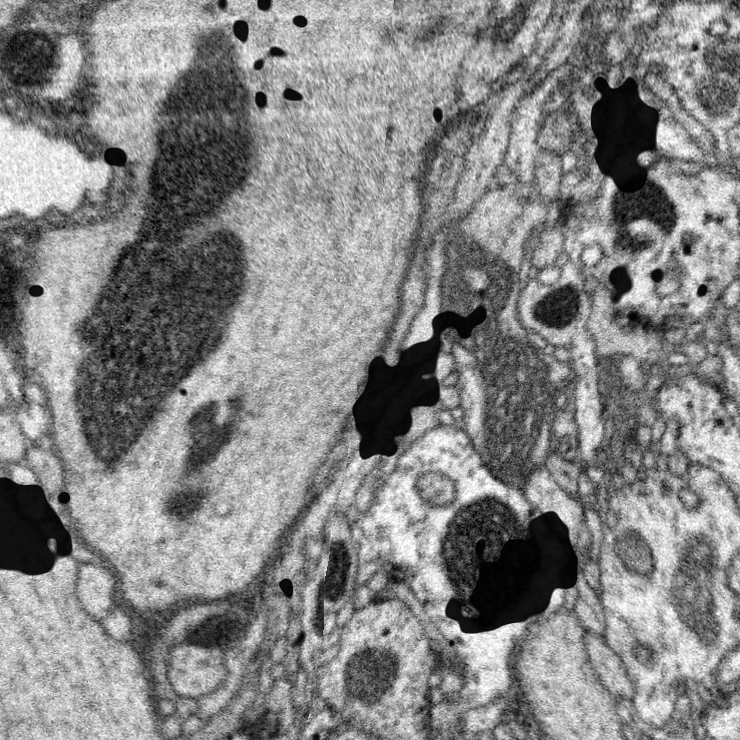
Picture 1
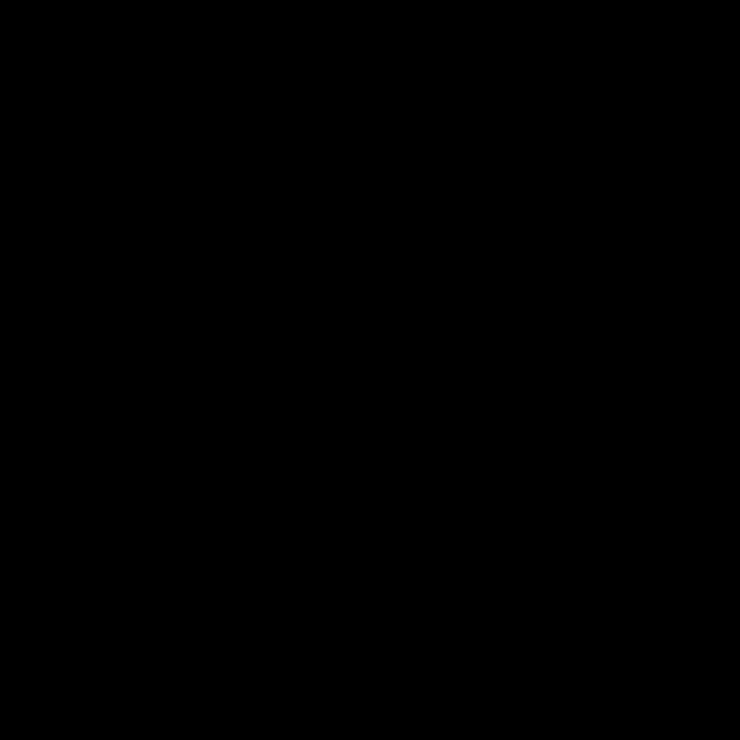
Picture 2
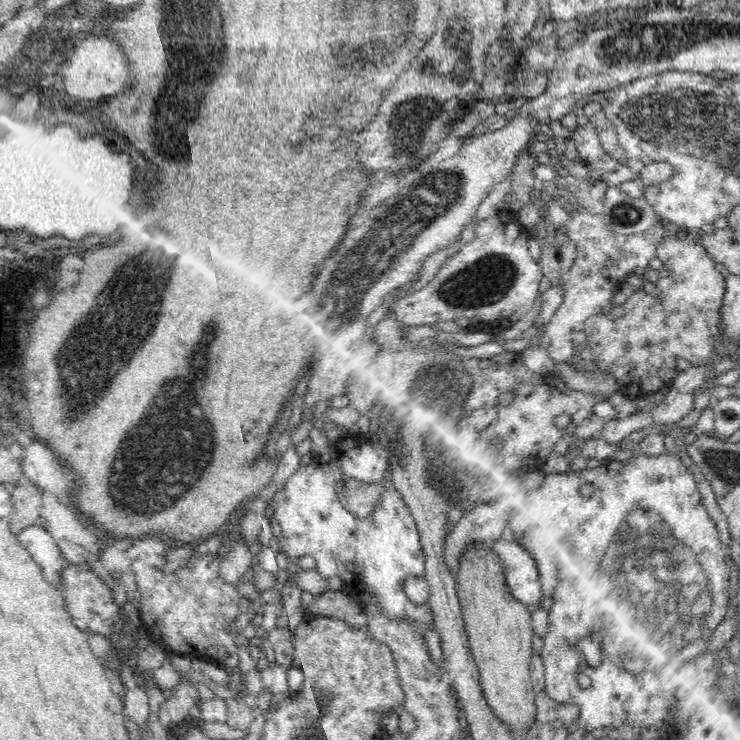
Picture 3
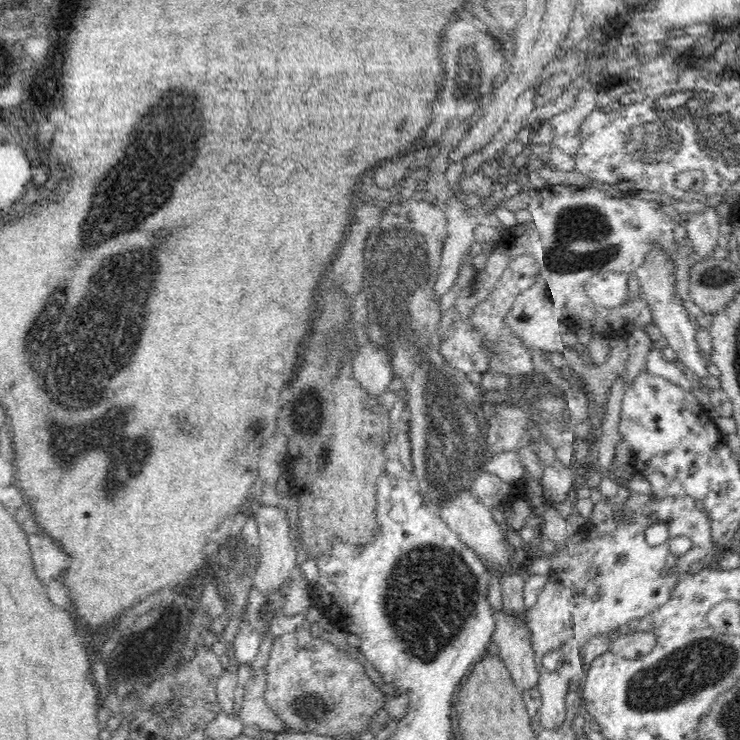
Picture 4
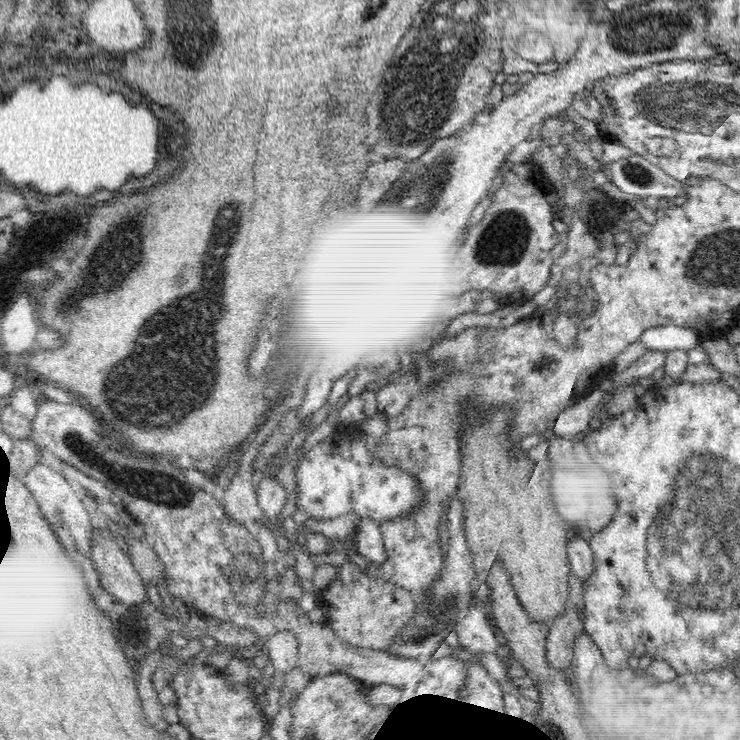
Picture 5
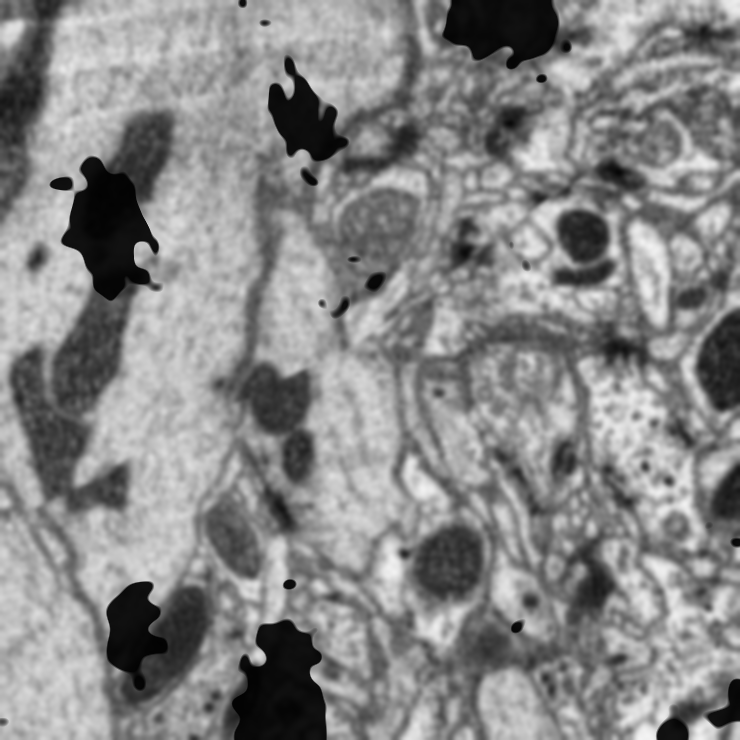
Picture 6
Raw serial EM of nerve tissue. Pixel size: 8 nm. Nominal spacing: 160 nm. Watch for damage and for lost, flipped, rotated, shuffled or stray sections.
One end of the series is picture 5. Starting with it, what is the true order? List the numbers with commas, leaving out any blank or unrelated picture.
5, 3, 1, 4, 6

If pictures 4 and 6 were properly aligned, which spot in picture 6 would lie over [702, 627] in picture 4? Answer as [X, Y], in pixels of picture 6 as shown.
[728, 641]

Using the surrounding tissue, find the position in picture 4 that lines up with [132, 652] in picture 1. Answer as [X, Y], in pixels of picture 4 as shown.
[86, 639]

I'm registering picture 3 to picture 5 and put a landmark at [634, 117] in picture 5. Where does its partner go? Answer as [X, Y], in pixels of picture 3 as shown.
[626, 140]

